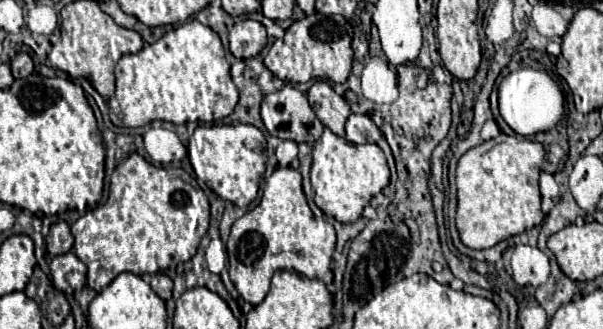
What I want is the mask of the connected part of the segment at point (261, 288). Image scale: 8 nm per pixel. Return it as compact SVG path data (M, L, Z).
M276 169L264 185L260 205L238 219L226 243L230 279L244 301L258 305L270 289L274 271L288 269L308 279L322 279L330 271L330 261L336 245L334 227L324 219L314 219L304 191L302 177L294 169Z

